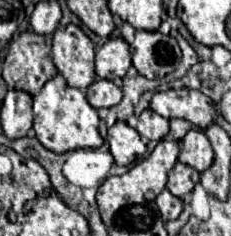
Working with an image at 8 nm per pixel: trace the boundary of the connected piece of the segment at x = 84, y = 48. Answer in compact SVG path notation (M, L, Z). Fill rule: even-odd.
M67 24L55 30L51 58L69 86L85 92L95 80L95 50L79 26Z

